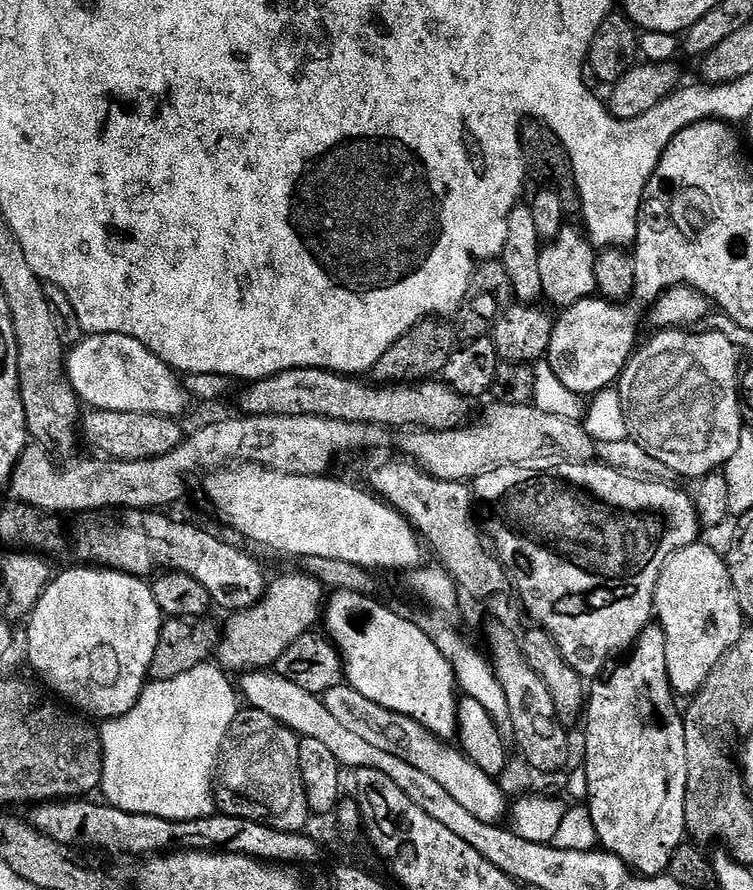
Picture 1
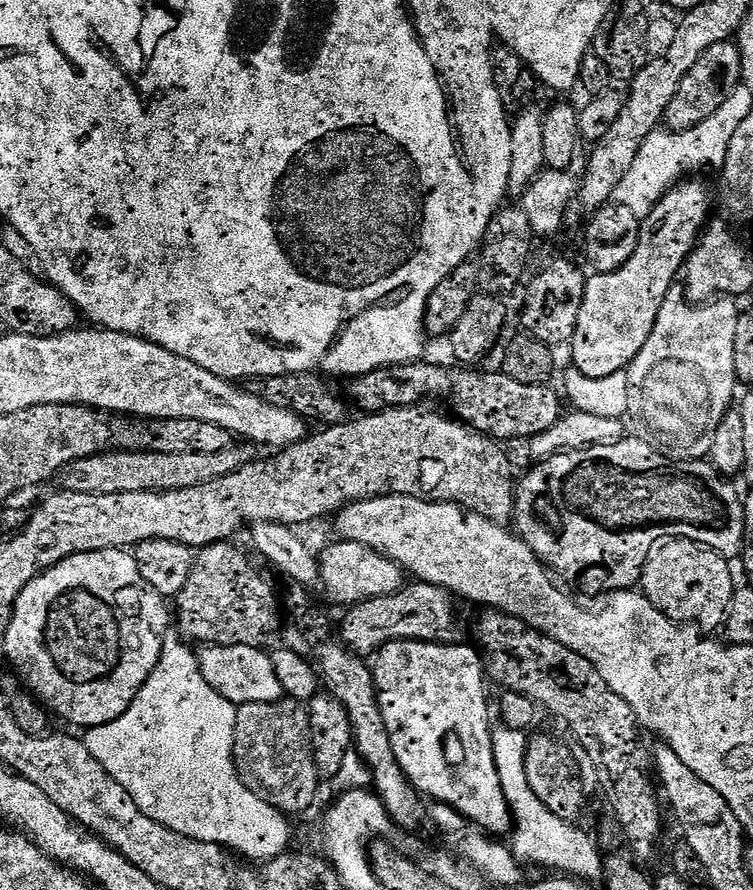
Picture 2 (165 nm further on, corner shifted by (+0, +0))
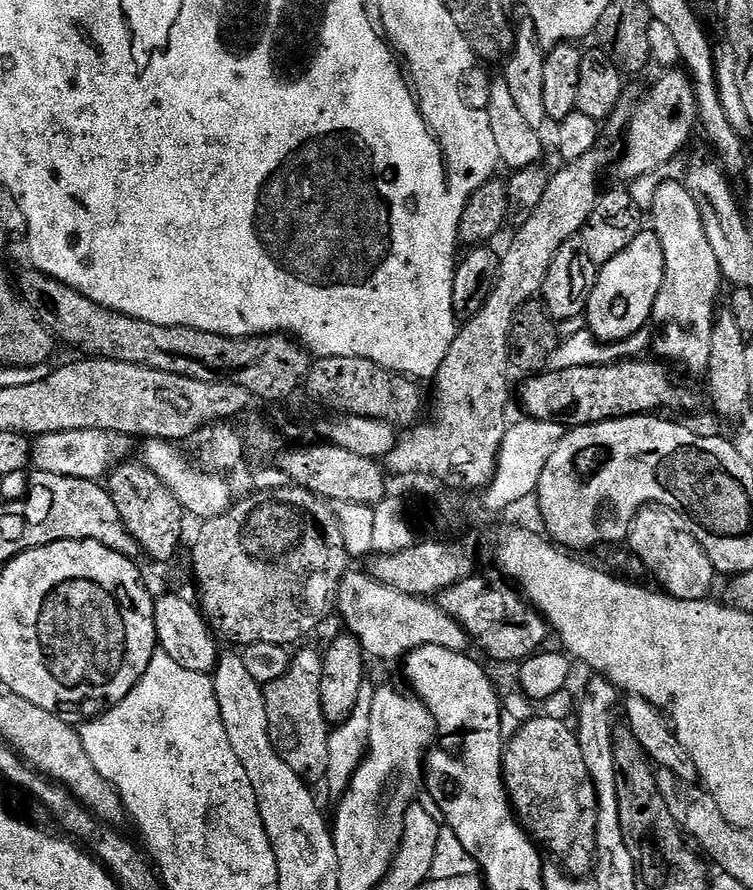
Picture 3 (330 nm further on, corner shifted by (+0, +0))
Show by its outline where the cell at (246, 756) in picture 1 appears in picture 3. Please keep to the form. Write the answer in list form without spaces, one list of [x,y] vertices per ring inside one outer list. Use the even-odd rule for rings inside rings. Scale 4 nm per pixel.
[[[312,650],[302,651],[289,665],[282,679],[263,685],[264,701],[268,712],[268,729],[276,753],[299,777],[309,785],[323,783],[327,779],[330,728],[322,717],[321,680],[323,657]]]

